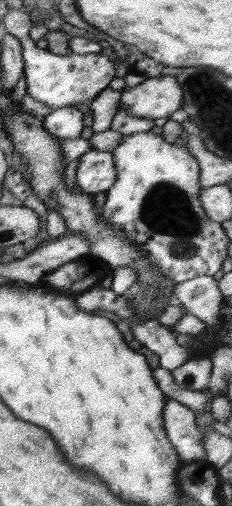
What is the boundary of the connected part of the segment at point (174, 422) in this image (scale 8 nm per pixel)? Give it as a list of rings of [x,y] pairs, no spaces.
[[[167,398],[163,407],[163,426],[167,439],[179,456],[181,463],[205,461],[202,434],[195,423],[195,411]]]

